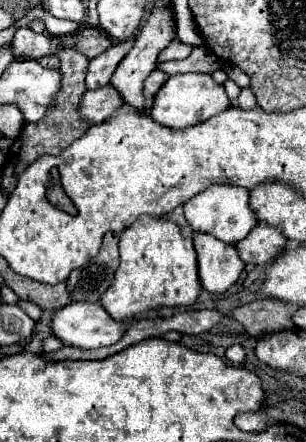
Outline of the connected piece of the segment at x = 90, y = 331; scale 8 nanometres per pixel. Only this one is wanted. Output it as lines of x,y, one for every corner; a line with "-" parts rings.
69,302
51,318
53,336
83,350
115,344
125,328
127,324
115,322
101,304
93,302

